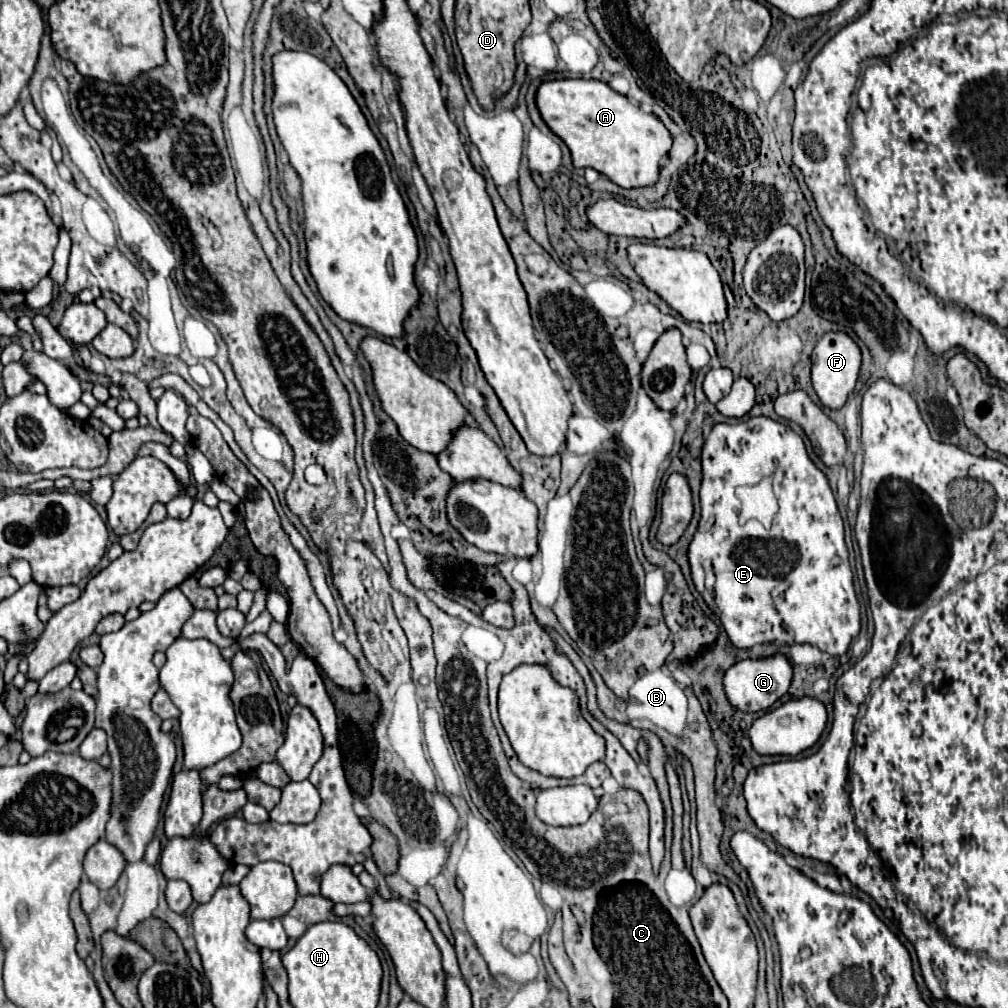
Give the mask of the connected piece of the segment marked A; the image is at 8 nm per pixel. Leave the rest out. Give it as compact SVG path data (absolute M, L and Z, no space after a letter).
M596 79L542 81L536 91L536 107L554 135L570 149L576 169L592 167L624 189L646 187L658 181L660 159L668 155L672 137L660 119L644 113L636 103Z

